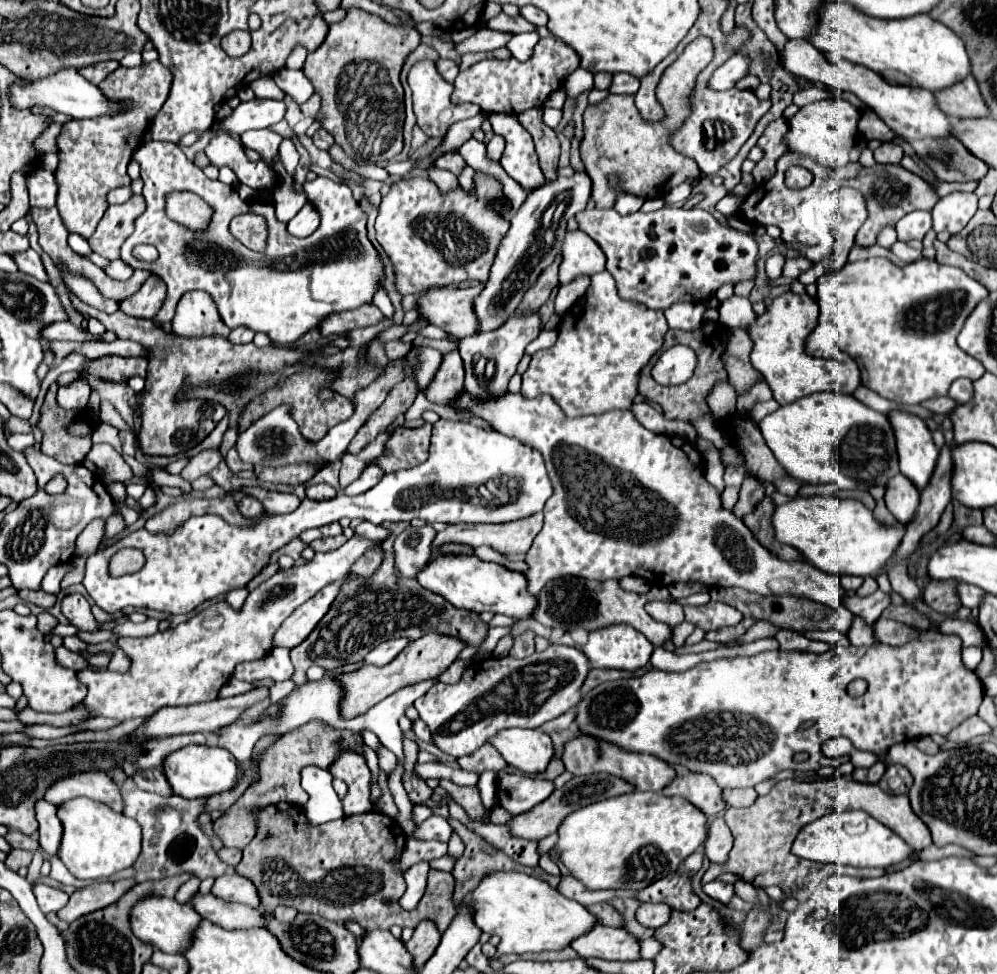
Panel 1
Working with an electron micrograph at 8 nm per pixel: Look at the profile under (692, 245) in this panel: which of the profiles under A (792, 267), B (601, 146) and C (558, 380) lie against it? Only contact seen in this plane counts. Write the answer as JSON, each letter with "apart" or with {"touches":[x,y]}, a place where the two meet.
{"A":"apart","B":{"touches":[603,209]},"C":{"touches":[630,299]}}

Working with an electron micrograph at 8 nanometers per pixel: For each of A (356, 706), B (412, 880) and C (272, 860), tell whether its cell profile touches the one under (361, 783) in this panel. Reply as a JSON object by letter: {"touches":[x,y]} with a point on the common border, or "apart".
{"A":"apart","B":"apart","C":{"touches":[357,813]}}

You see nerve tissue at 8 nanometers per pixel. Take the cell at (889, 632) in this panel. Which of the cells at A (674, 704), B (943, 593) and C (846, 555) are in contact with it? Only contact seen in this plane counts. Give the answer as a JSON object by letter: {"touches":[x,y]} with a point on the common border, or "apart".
{"A":{"touches":[900,644]},"B":"apart","C":"apart"}

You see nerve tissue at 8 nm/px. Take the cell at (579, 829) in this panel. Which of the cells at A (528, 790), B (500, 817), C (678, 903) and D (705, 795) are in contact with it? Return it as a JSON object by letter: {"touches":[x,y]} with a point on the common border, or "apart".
{"A":"apart","B":"apart","C":{"touches":[658,880]},"D":{"touches":[688,801]}}

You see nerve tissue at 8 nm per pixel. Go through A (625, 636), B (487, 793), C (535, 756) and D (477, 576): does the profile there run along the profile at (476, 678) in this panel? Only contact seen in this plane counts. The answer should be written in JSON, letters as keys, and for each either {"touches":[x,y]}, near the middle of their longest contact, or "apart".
{"A":{"touches":[587,658]},"B":"apart","C":{"touches":[509,727]},"D":"apart"}

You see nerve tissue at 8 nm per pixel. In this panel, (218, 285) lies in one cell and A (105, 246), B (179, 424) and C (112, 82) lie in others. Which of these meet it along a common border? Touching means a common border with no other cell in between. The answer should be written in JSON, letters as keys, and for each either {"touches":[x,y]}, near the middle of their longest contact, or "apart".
{"A":{"touches":[134,224]},"B":{"touches":[155,325]},"C":{"touches":[136,149]}}

